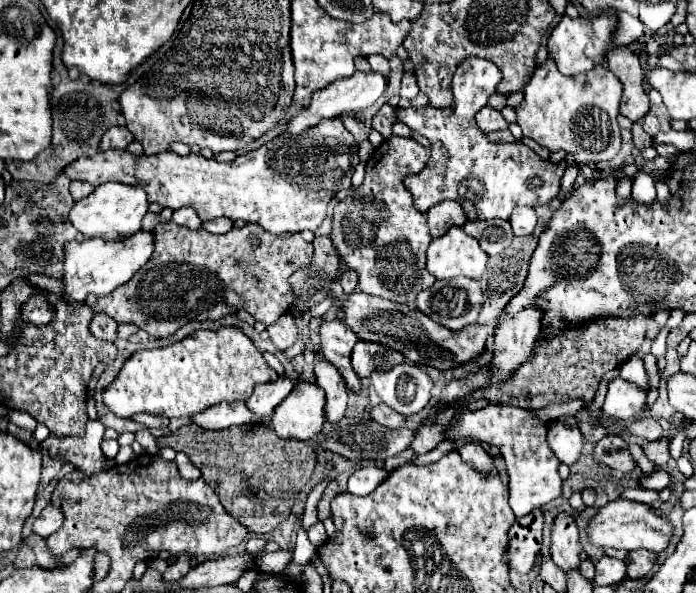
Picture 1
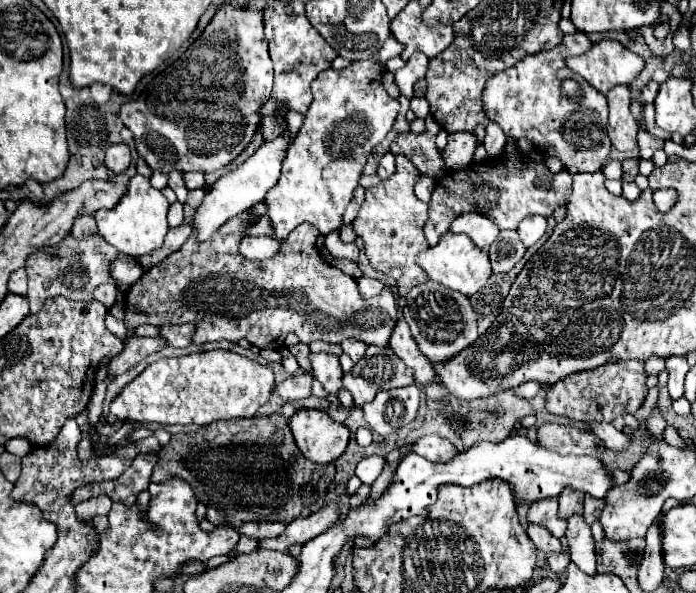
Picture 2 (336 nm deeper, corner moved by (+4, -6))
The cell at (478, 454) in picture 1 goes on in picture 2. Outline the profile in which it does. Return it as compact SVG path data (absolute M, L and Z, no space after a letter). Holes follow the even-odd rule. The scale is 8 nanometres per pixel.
M425 435L425 437L417 439L411 445L411 451L429 461L435 461L435 463L447 463L457 455L455 445L439 435Z

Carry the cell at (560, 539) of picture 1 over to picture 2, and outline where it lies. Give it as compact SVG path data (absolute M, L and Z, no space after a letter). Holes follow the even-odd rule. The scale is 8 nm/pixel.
M561 491L559 497L559 515L563 519L569 519L571 515L583 513L583 497L581 491Z

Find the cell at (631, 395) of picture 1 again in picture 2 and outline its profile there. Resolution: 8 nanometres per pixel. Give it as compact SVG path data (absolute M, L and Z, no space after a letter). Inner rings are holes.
M655 407L653 415L649 417L649 421L647 421L647 429L649 429L651 433L661 433L661 431L665 429L665 419L663 419L663 413L659 411L659 407Z

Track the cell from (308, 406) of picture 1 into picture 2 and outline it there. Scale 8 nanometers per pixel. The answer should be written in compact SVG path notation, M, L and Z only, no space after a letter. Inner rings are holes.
M301 409L289 419L301 453L313 463L333 463L349 443L349 427L333 421L321 409Z

